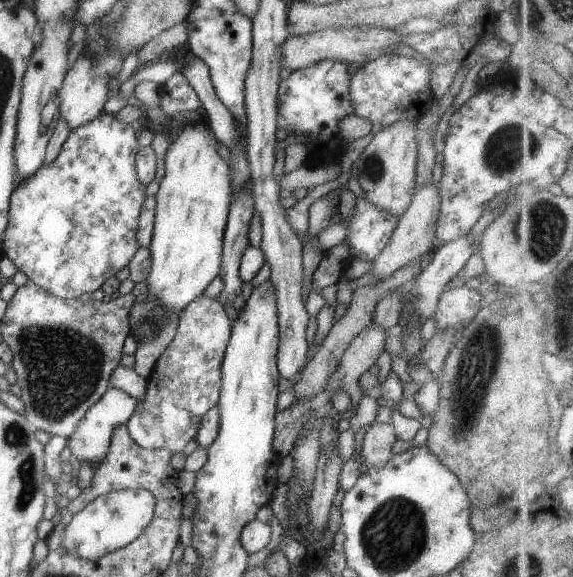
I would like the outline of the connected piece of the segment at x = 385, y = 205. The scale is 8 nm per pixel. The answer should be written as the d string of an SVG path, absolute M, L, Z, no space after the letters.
M394 121L386 127L381 127L376 134L374 133L353 164L352 171L364 193L364 199L392 217L400 218L415 194L414 175L416 151L418 151L414 141L416 122Z

